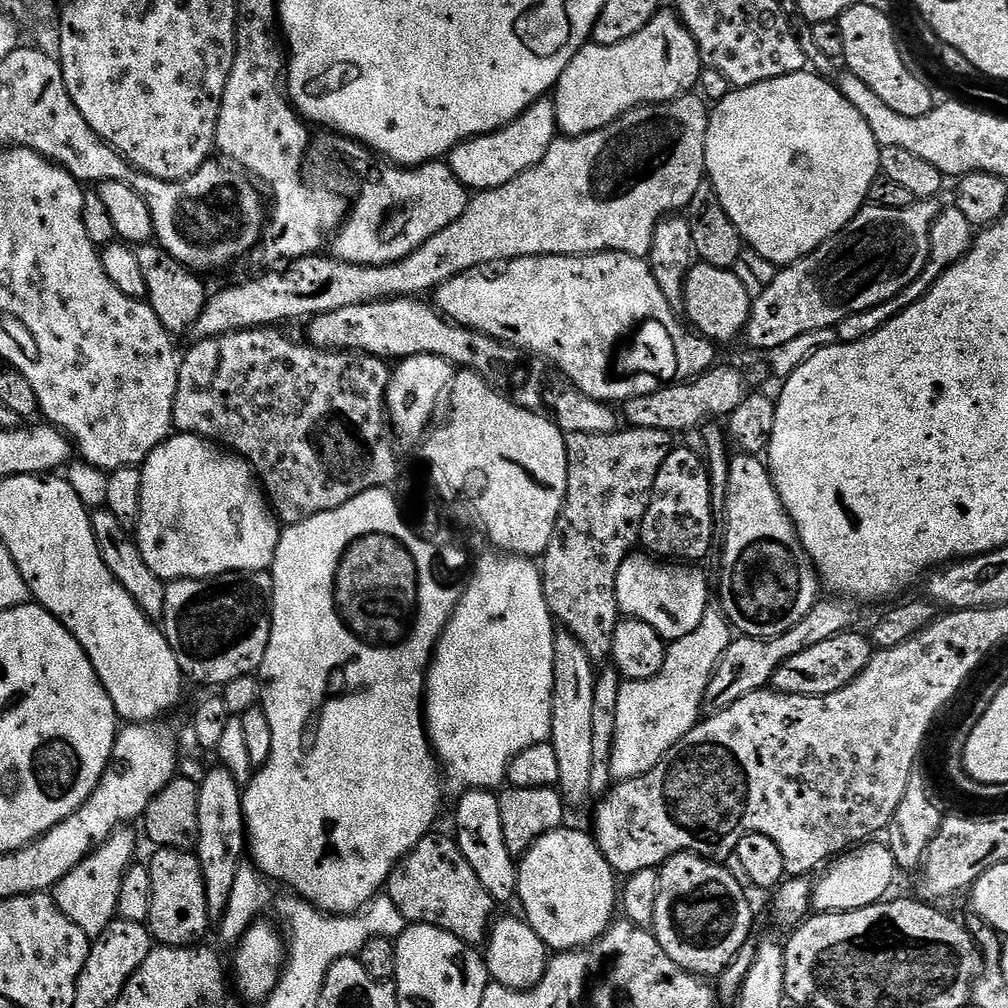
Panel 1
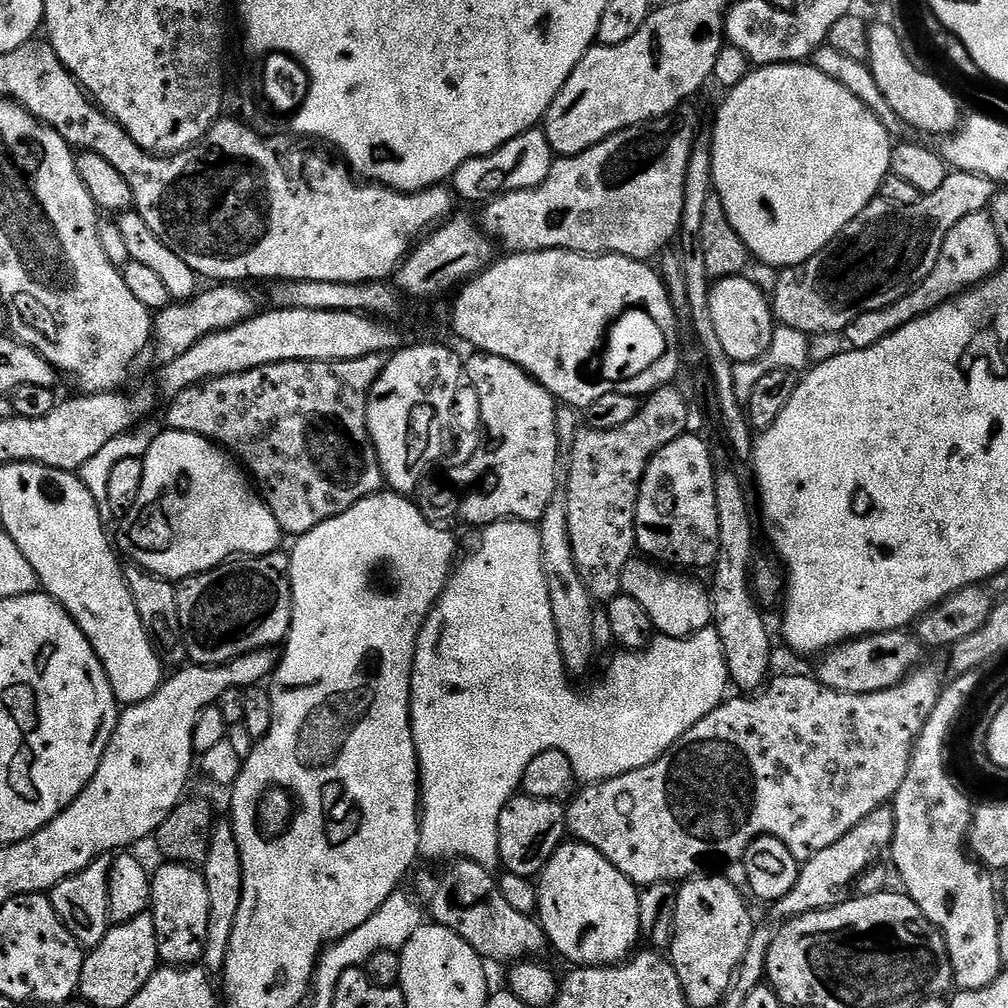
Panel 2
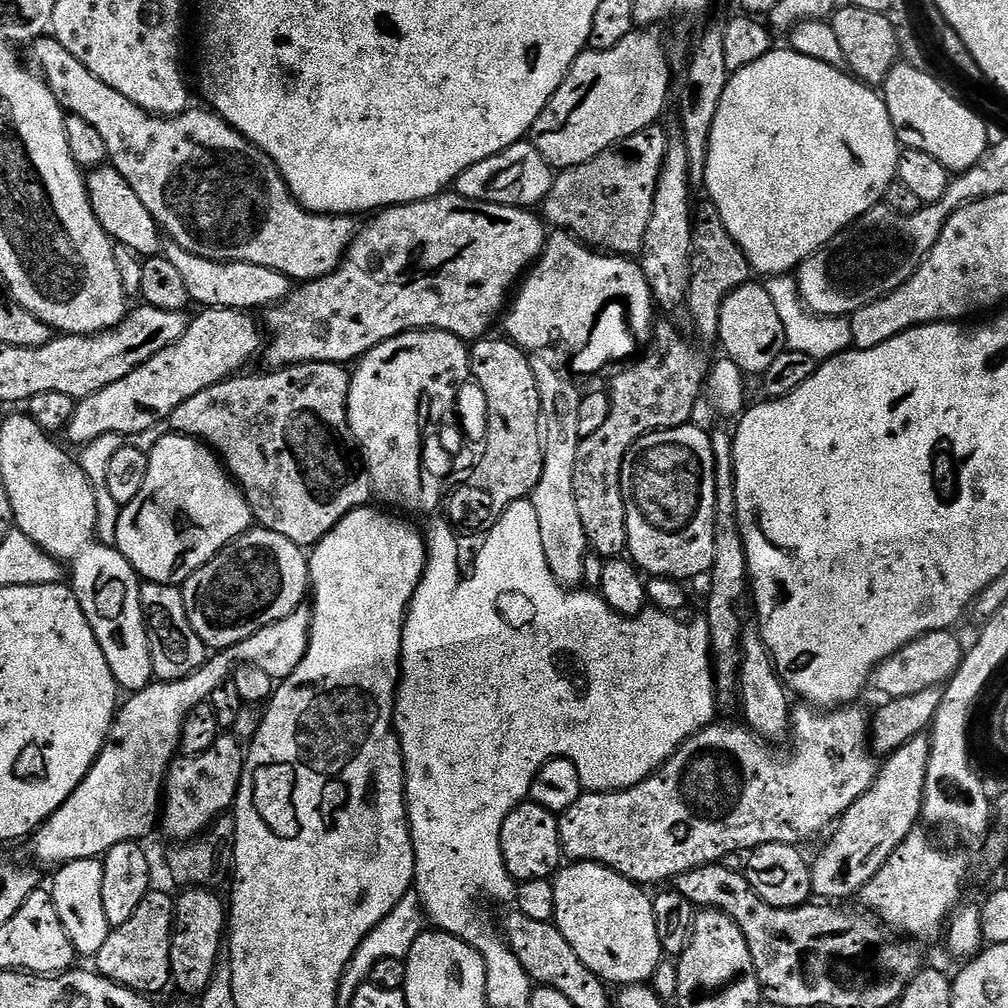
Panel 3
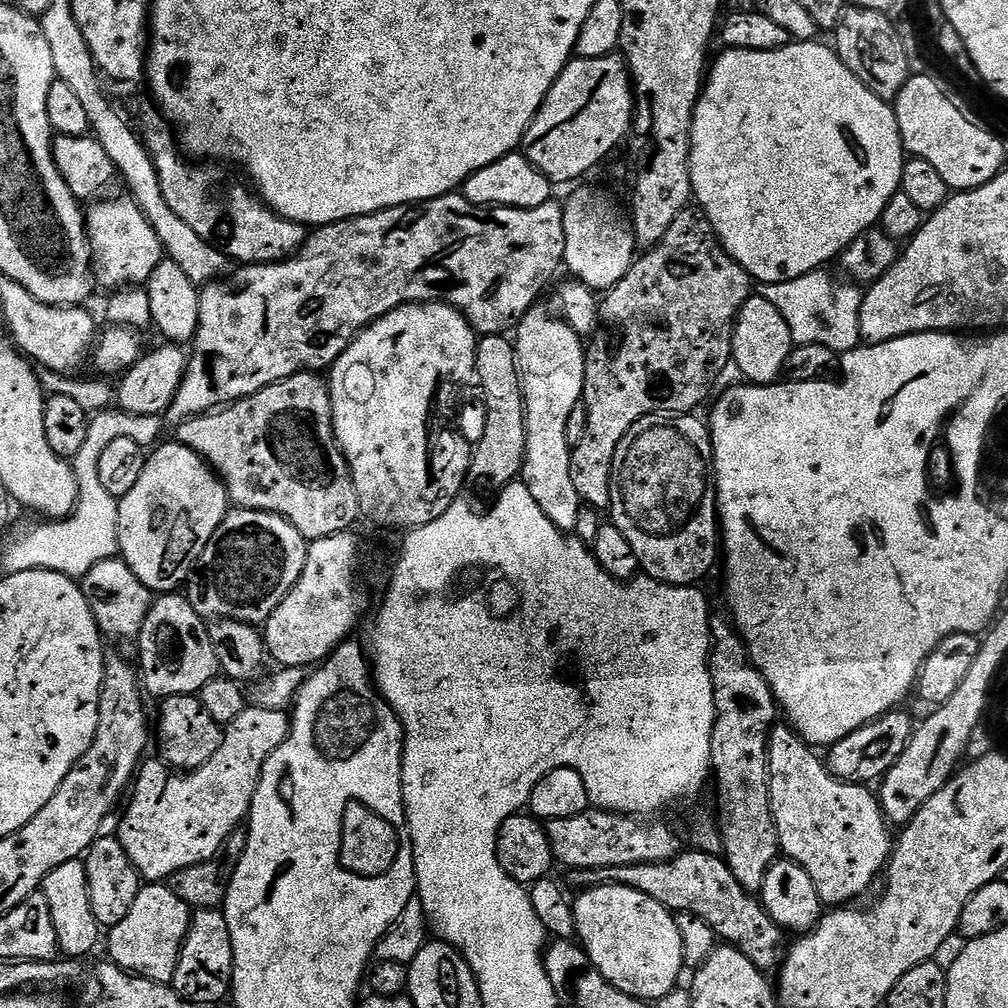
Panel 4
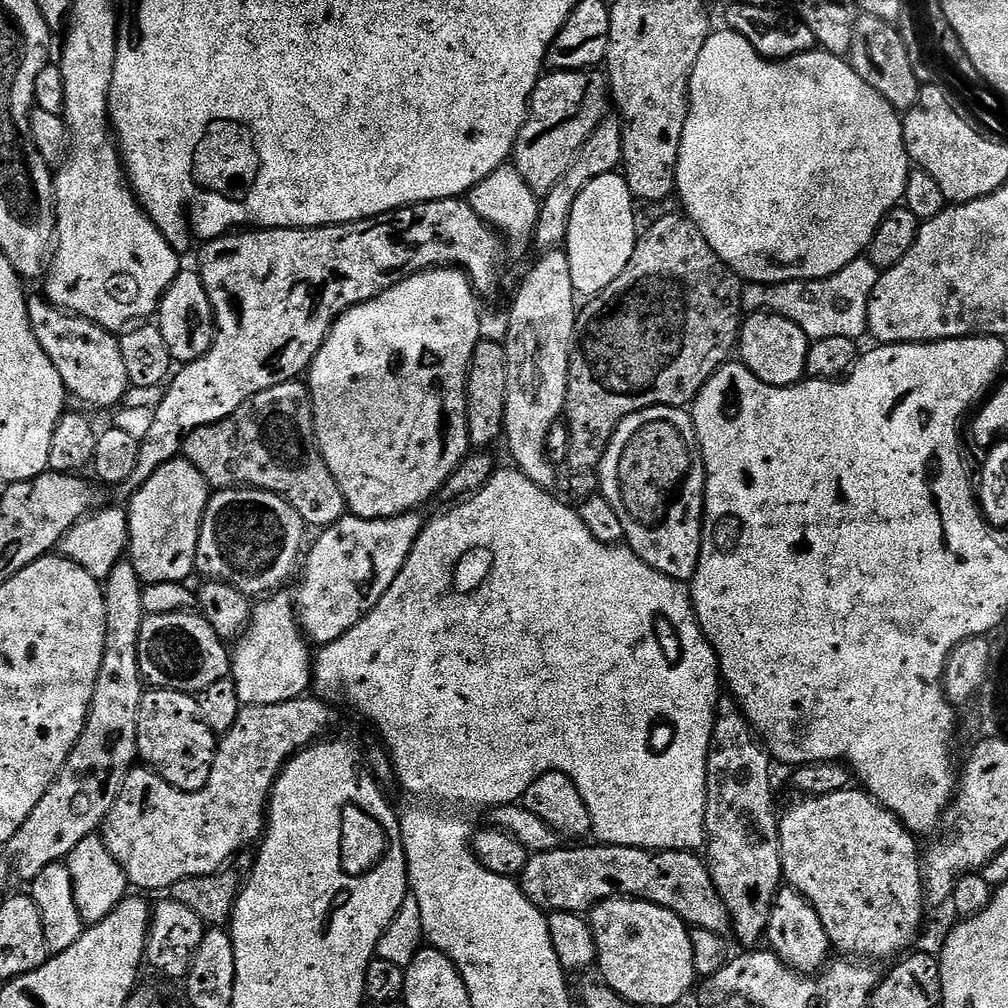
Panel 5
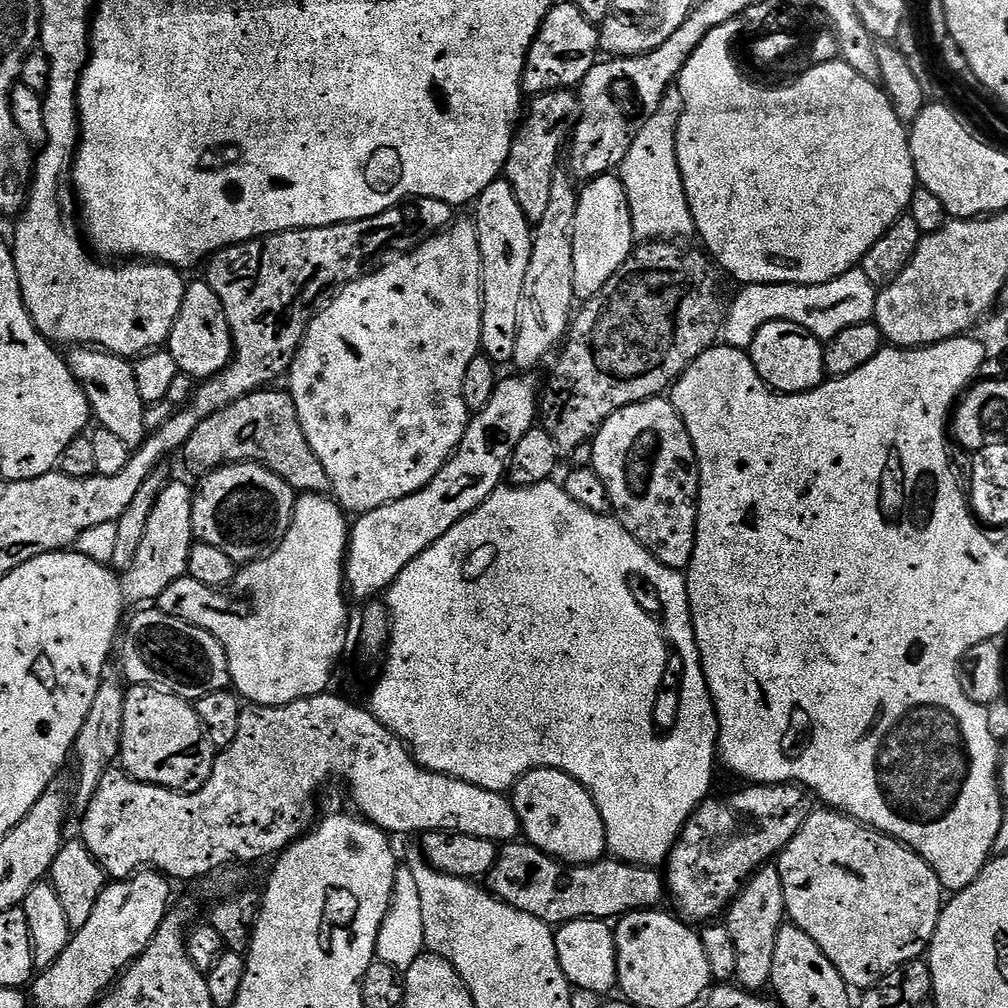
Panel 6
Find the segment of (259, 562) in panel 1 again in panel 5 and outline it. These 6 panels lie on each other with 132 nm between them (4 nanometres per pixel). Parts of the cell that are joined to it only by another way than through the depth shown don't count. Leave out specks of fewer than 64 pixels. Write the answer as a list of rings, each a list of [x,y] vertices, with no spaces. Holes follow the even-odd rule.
[[[177,458],[166,462],[157,472],[133,493],[128,505],[129,557],[135,572],[143,583],[174,582],[179,584],[187,581],[188,575],[193,575],[196,566],[196,551],[198,550],[198,534],[204,511],[208,505],[210,489],[206,478],[194,470],[189,460]]]

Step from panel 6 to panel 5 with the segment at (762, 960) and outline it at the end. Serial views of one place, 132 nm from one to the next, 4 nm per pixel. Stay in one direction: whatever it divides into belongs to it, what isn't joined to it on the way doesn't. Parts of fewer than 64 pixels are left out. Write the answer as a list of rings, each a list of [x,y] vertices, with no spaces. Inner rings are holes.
[[[724,698],[718,704],[719,715],[716,717],[716,725],[712,731],[710,738],[710,746],[708,747],[708,765],[706,766],[706,818],[704,819],[704,839],[706,841],[706,860],[708,863],[708,873],[712,875],[714,886],[718,890],[718,894],[722,898],[722,902],[728,911],[728,919],[730,921],[731,935],[736,935],[736,940],[744,950],[752,950],[757,947],[756,944],[765,939],[768,934],[768,923],[770,922],[770,910],[776,895],[780,893],[782,881],[784,880],[784,871],[782,870],[782,854],[780,853],[780,822],[778,819],[778,811],[776,812],[776,800],[772,797],[772,767],[774,761],[768,754],[768,749],[760,743],[755,732],[752,731],[748,724],[748,719],[744,717],[744,713],[740,711],[735,700]]]

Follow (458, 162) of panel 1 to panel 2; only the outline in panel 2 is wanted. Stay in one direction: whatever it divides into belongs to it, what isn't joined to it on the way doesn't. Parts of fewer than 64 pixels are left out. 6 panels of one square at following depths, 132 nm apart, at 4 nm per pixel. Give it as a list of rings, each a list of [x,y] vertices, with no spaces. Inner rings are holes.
[[[534,127],[490,154],[462,162],[450,184],[459,199],[461,196],[464,200],[487,202],[506,192],[530,190],[538,186],[546,178],[546,174],[550,174],[553,159],[554,153],[546,134],[539,127]]]

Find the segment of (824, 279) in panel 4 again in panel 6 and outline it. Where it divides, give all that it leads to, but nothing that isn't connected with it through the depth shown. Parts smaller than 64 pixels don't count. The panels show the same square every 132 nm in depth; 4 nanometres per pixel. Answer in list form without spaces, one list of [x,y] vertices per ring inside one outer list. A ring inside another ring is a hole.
[[[859,266],[825,284],[752,283],[743,285],[739,290],[727,307],[722,338],[727,347],[740,351],[747,351],[753,344],[754,334],[768,322],[794,322],[810,330],[820,341],[827,342],[850,326],[869,323],[876,315],[878,289]]]

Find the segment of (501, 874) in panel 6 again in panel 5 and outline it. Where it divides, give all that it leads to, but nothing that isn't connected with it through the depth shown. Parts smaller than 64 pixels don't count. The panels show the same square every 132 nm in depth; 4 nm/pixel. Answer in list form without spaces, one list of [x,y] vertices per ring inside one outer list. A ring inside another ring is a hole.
[[[592,842],[589,848],[561,846],[549,852],[531,853],[526,866],[520,871],[518,883],[526,898],[530,898],[530,902],[534,902],[534,906],[545,914],[554,912],[588,914],[603,900],[641,900],[678,914],[678,918],[682,918],[682,922],[688,925],[689,929],[701,928],[724,936],[730,928],[728,911],[714,886],[712,875],[708,873],[708,864],[701,857],[700,861],[698,857],[696,852],[678,850],[651,852],[645,848],[610,846],[599,842]]]

